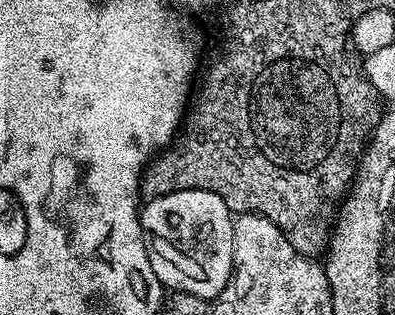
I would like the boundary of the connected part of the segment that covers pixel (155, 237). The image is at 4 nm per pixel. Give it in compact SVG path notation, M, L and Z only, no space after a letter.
M191 189L190 191L178 191L170 195L162 195L161 197L151 198L141 208L140 211L140 225L145 231L146 240L148 243L148 254L150 255L150 263L154 267L154 275L158 275L158 279L169 290L175 291L181 289L182 291L190 291L190 295L202 295L203 297L214 299L224 290L226 283L232 274L232 222L234 220L233 214L228 212L226 203L218 195L214 195L210 191L202 191L201 189Z

